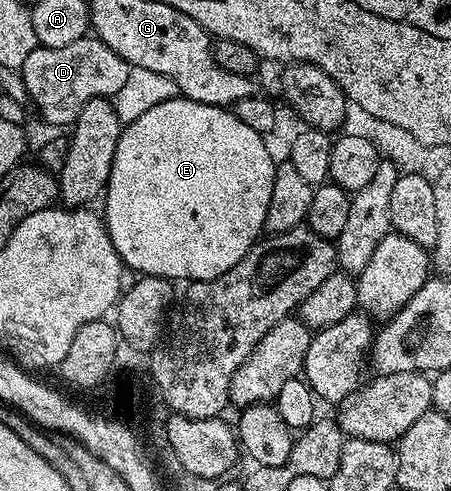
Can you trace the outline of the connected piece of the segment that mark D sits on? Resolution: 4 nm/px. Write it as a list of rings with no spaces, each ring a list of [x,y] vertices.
[[[85,37],[62,49],[38,46],[33,49],[22,68],[31,106],[40,110],[40,115],[52,129],[64,129],[75,123],[88,101],[95,98],[115,97],[126,82],[128,63],[100,39]]]

